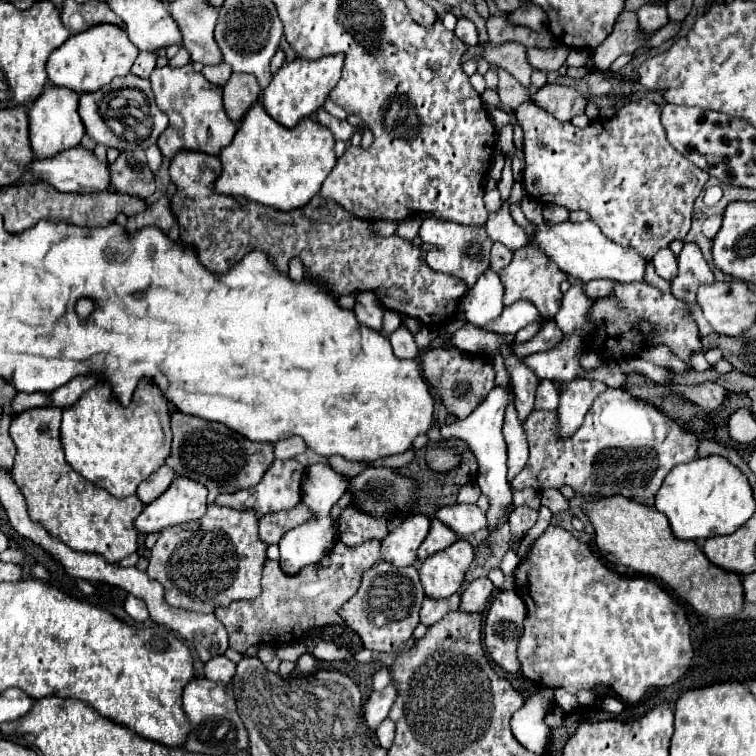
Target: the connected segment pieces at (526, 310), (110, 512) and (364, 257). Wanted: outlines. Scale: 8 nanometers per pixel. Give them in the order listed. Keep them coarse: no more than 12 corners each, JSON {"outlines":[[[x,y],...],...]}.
{"outlines":[[[518,300],[482,330],[514,334],[536,320],[538,310]],[[62,410],[14,416],[10,474],[30,518],[108,562],[138,548],[138,496],[114,498],[64,458]],[[218,156],[170,164],[180,240],[210,272],[260,248],[334,296],[440,326],[466,284],[420,248],[312,198],[280,212],[216,194]]]}

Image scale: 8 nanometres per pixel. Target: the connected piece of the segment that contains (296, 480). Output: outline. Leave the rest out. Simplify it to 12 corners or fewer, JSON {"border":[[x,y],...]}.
{"border":[[274,460],[260,484],[240,492],[240,510],[294,508],[304,466]]}

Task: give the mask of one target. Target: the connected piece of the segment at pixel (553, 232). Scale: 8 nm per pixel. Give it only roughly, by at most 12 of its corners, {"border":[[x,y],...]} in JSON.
{"border":[[528,196],[536,244],[568,276],[644,282],[646,260],[592,220],[546,226]]}

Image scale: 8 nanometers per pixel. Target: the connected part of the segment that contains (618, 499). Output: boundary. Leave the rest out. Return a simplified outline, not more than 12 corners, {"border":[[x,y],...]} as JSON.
{"border":[[624,496],[582,502],[598,550],[702,616],[742,610],[742,578]]}

